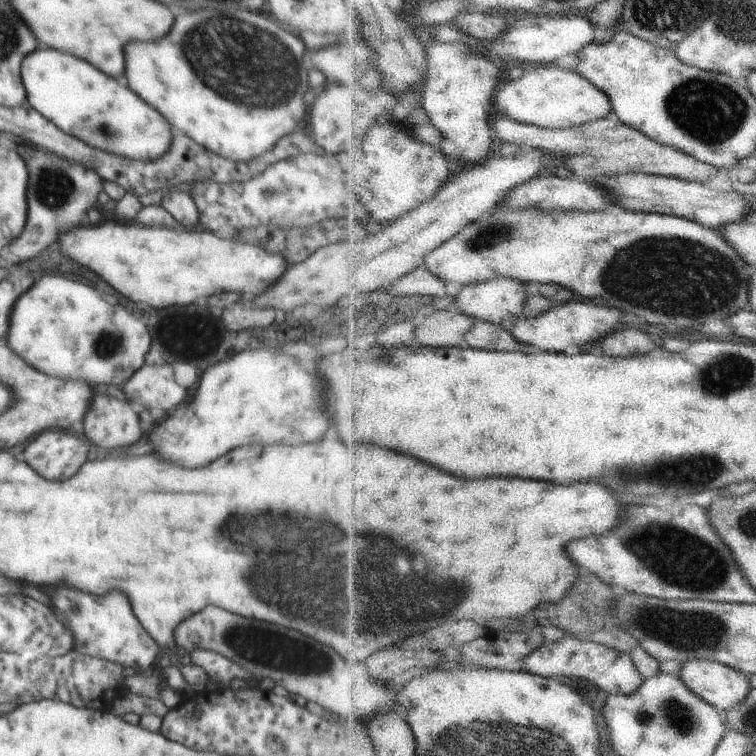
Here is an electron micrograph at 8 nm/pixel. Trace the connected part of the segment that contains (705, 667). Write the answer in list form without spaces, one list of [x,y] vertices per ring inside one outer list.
[[[690,660],[679,674],[692,692],[723,712],[744,704],[752,694],[750,674],[712,660]]]

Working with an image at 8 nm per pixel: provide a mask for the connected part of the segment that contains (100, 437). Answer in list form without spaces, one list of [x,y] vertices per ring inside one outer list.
[[[104,393],[94,395],[82,422],[83,437],[88,436],[102,448],[130,446],[142,436],[137,408],[126,399],[118,400]]]

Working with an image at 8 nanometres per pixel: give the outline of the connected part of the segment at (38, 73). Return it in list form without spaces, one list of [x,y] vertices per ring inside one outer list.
[[[40,46],[22,60],[20,76],[26,89],[27,106],[62,132],[94,148],[130,160],[156,160],[172,146],[174,130],[170,122],[128,86],[116,84],[114,78],[102,74],[86,60]]]

